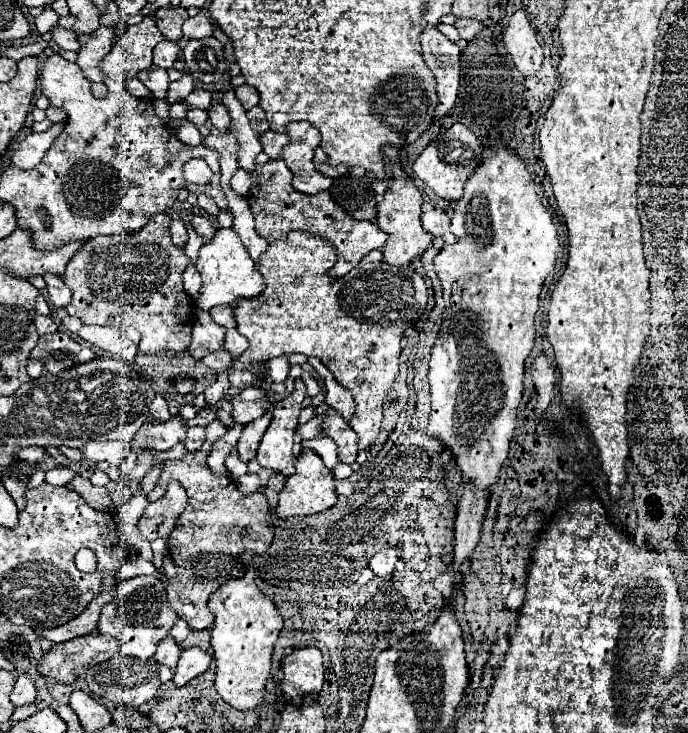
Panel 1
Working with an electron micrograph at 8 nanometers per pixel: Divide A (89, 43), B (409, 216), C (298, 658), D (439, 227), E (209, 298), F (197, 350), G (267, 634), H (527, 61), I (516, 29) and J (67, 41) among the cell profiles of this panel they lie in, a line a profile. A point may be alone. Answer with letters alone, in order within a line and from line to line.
A
B
C
D
E
F
G
H I
J

